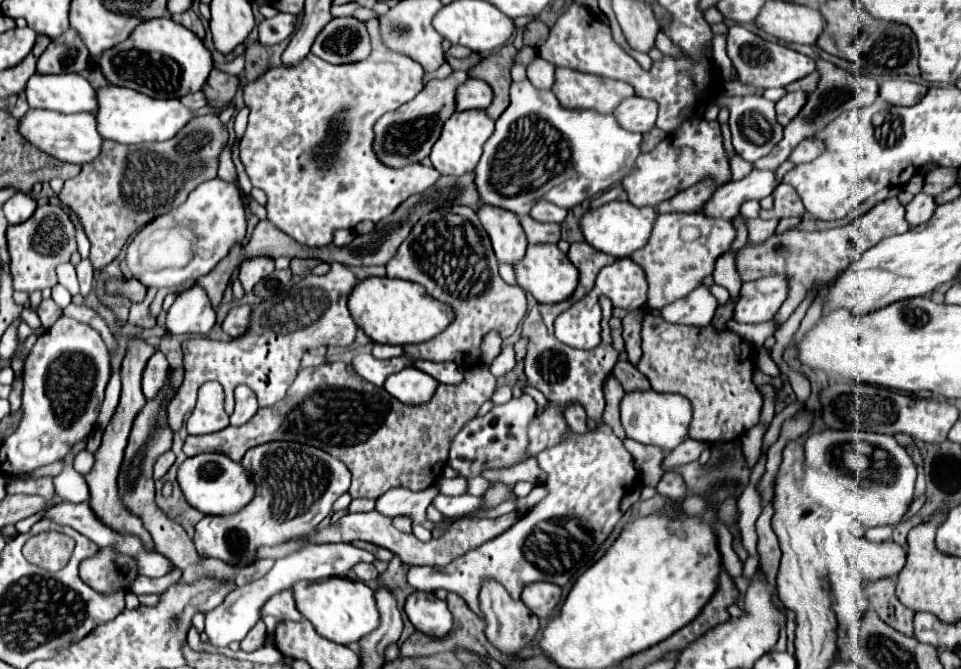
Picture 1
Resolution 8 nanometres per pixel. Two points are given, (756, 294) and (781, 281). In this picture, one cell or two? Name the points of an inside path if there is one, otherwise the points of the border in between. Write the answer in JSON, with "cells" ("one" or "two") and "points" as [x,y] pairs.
{"cells":"one","points":[[760,300],[779,295]]}

